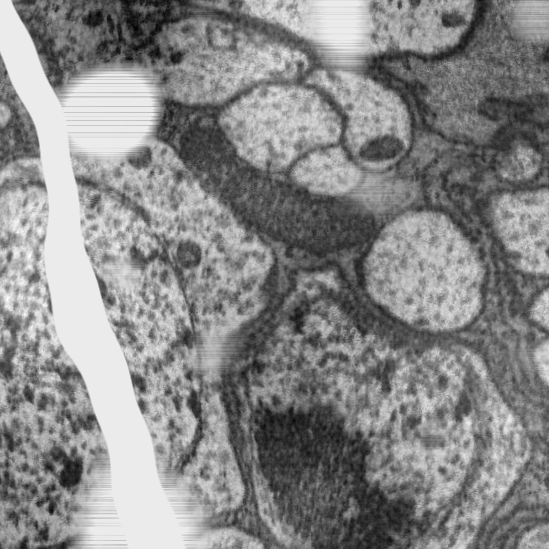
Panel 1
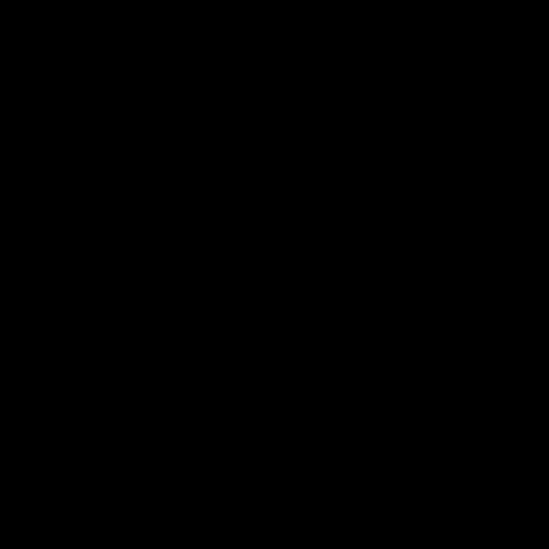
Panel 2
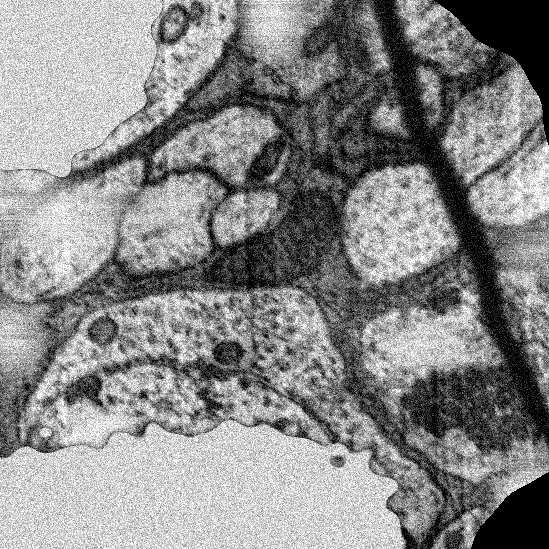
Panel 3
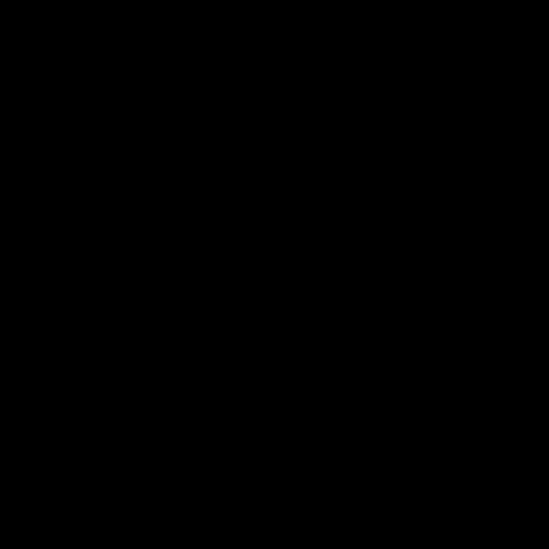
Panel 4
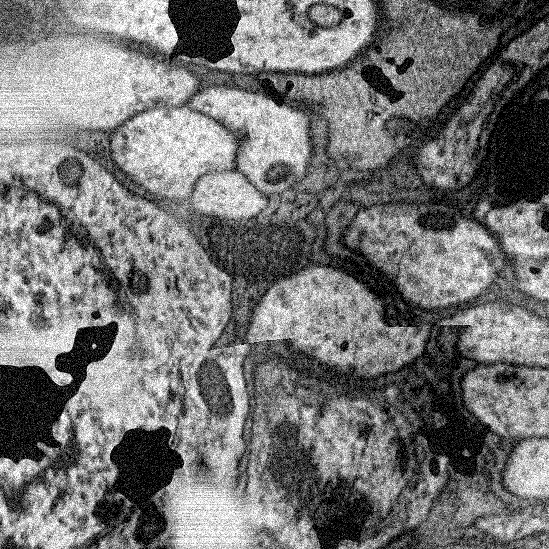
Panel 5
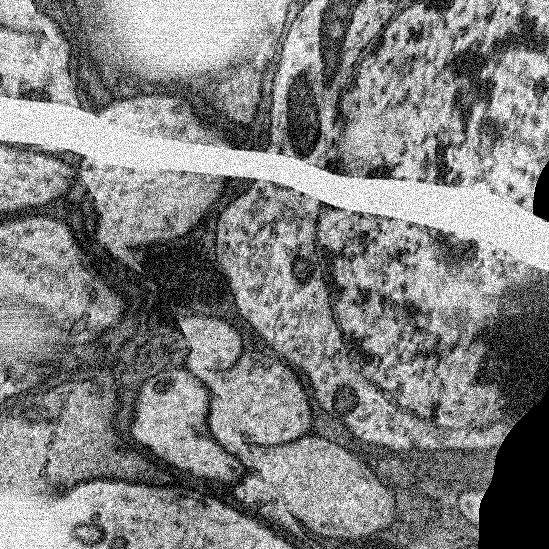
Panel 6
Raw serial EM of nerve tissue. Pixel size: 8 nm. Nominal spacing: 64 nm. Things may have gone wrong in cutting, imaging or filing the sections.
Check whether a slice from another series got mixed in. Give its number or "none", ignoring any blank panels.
none

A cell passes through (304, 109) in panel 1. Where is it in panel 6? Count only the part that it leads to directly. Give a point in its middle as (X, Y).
(261, 401)

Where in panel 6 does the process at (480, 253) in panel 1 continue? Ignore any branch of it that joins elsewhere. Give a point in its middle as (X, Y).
(142, 186)

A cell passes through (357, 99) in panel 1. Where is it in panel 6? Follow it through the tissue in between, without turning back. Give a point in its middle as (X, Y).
(168, 415)

